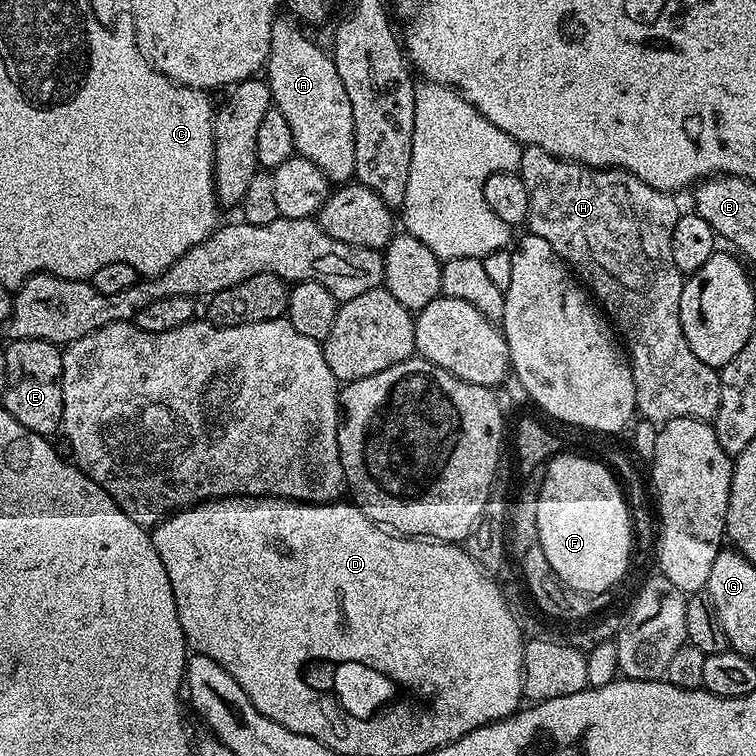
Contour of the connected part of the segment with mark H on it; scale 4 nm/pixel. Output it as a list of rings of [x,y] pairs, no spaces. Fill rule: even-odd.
[[[525,147],[518,174],[530,194],[527,231],[546,238],[587,285],[626,349],[636,387],[637,413],[653,422],[674,418],[711,421],[720,405],[720,373],[694,355],[690,342],[686,342],[686,334],[682,334],[680,299],[686,276],[674,266],[674,250],[670,250],[674,226],[682,214],[682,208],[676,205],[677,197],[642,182],[632,172],[623,172],[620,168],[588,168],[572,160],[559,160],[545,148]]]

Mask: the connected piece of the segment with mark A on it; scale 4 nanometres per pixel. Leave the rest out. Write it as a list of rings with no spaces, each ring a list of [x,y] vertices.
[[[288,14],[277,15],[272,22],[270,54],[266,65],[272,103],[275,108],[282,110],[282,118],[286,118],[290,125],[296,152],[314,162],[314,166],[318,166],[318,170],[322,170],[329,181],[348,182],[356,174],[354,114],[350,98],[346,95],[346,86],[342,86],[342,78],[338,78],[331,55],[325,49],[323,52],[303,30]]]

